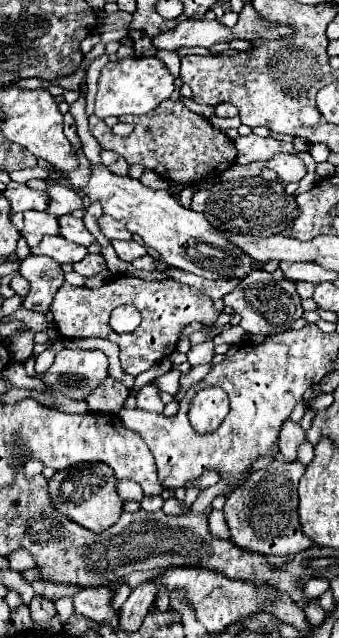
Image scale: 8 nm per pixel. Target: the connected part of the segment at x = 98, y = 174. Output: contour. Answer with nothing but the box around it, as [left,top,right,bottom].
[83,164,255,280]

